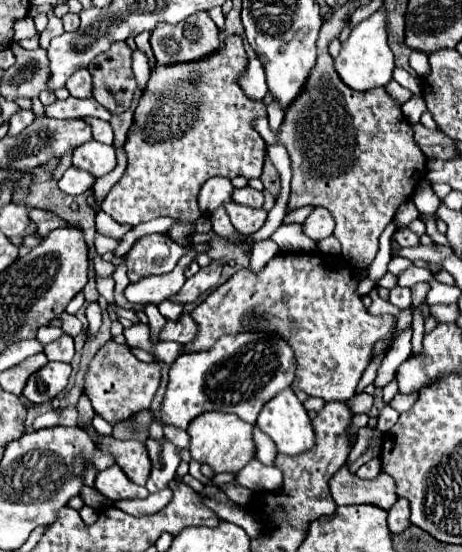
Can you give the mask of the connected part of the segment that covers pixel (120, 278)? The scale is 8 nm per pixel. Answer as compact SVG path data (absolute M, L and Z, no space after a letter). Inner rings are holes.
M120 264L112 277L115 281L115 303L121 305L121 307L125 307L125 309L143 309L143 305L139 305L139 307L131 307L131 303L127 303L127 301L123 299L123 289L130 283L130 280L127 277L126 265Z

